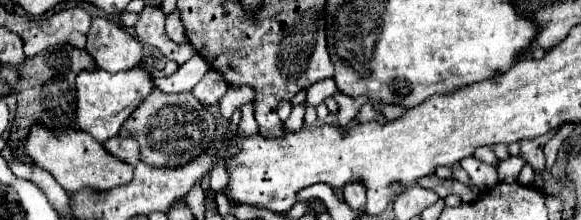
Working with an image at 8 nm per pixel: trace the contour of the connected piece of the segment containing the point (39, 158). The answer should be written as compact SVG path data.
M33 124L27 140L25 140L25 156L37 164L39 168L51 172L51 176L67 190L77 192L85 186L95 190L111 190L115 186L129 184L133 178L133 166L117 160L113 154L105 152L103 144L99 144L93 136L82 130L49 130L43 124Z

